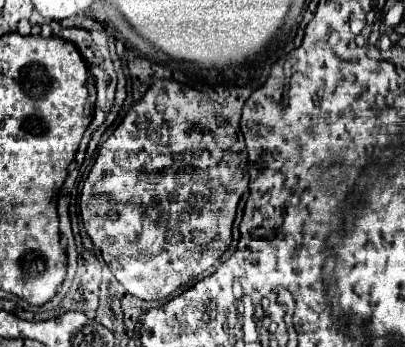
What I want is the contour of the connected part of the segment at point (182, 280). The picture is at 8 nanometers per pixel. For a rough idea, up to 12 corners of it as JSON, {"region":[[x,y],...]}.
{"region":[[158,79],[82,225],[130,295],[210,269],[249,197],[224,107]]}

